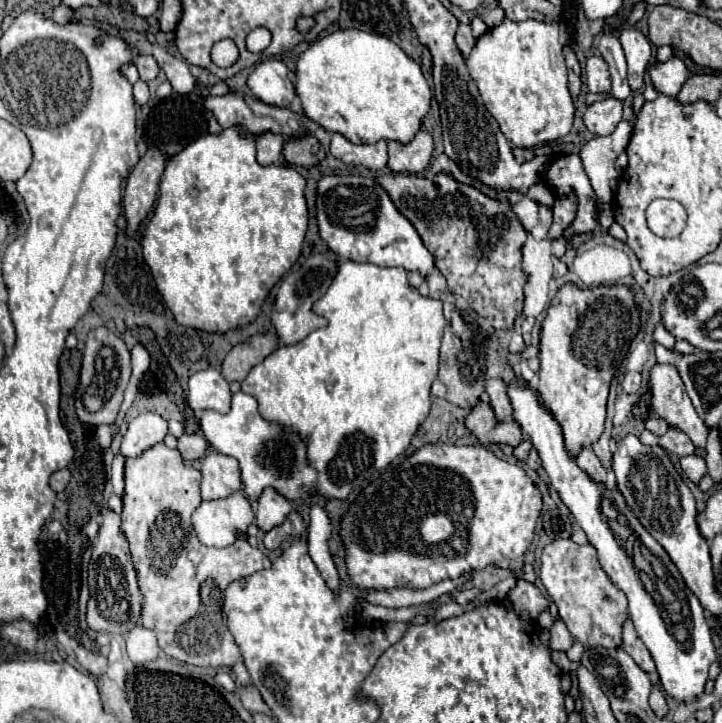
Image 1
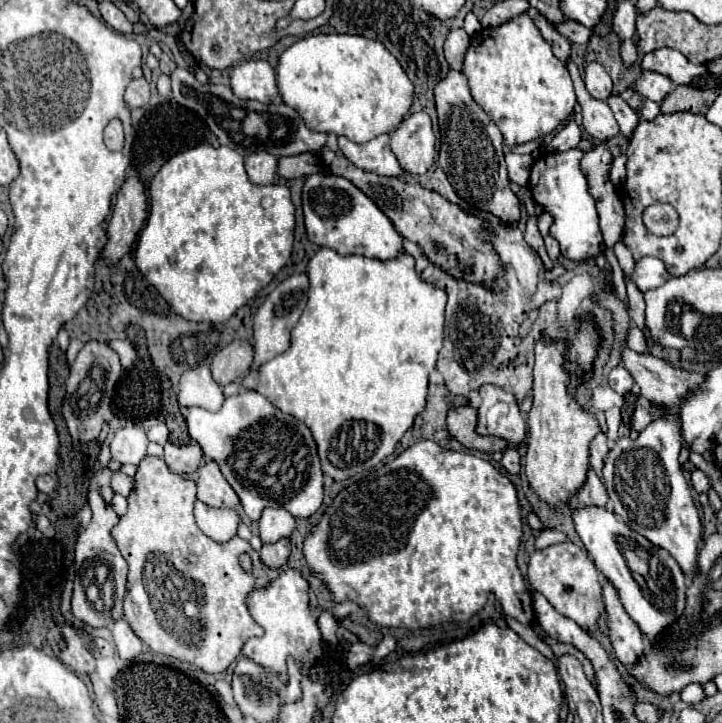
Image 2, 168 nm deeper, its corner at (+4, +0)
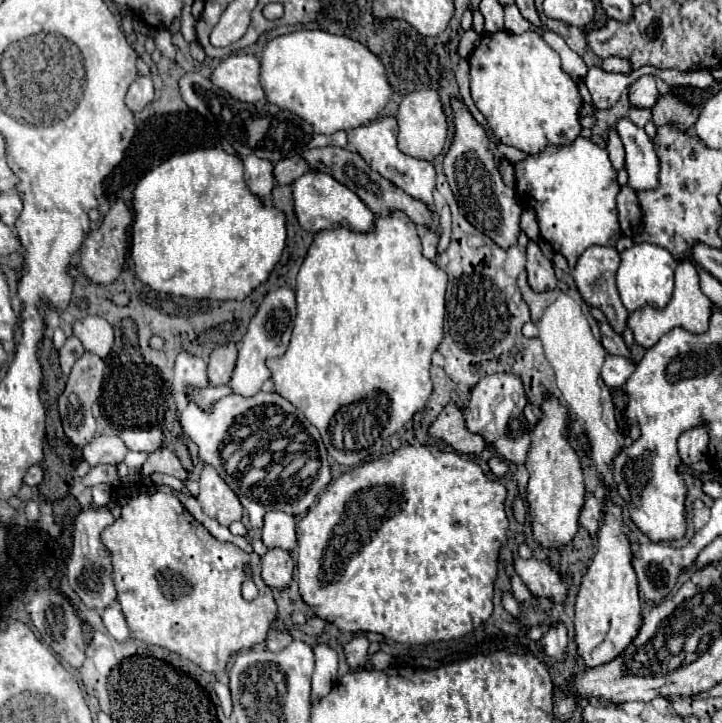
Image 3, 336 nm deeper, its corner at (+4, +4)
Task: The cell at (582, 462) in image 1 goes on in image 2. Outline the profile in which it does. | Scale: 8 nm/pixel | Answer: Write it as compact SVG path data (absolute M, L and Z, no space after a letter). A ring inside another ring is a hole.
M588 469L586 481L580 487L580 491L576 493L576 497L578 497L578 503L582 503L582 505L606 505L606 501L608 501L606 487L592 469Z

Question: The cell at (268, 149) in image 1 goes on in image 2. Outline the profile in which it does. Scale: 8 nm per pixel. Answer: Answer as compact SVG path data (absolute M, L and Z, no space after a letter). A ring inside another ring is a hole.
M256 151L246 157L246 173L252 183L268 185L276 177L276 157L266 151Z

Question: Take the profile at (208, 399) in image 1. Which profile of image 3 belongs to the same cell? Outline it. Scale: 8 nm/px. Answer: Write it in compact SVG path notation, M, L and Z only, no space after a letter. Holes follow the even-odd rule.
M182 351L176 357L174 365L174 391L184 391L184 385L208 385L206 377L206 361L202 357L196 357L192 353Z

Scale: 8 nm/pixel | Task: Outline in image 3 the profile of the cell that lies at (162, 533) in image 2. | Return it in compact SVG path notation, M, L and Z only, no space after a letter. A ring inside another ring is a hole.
M139 493L133 496L126 507L122 507L122 515L102 531L100 541L112 557L112 581L118 591L116 599L134 639L178 653L208 673L224 671L232 653L250 649L266 639L268 627L276 619L276 603L272 591L260 577L260 557L256 553L248 555L232 543L214 539L174 495ZM248 565L260 591L258 599L250 603L244 601L240 593L240 587L248 577Z

